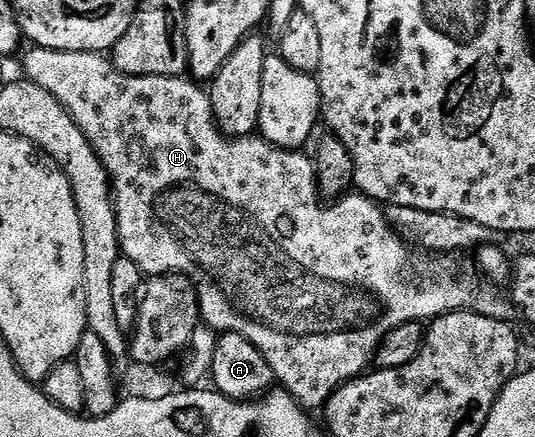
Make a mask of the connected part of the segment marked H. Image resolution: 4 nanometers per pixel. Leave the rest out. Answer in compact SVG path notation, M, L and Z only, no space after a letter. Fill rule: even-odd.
M33 46L26 52L24 77L28 79L28 81L35 83L39 88L43 88L49 92L51 96L55 96L55 100L59 100L59 104L63 104L63 108L72 116L77 127L83 132L83 136L87 136L87 140L91 143L91 145L93 145L97 155L100 156L101 163L103 163L105 171L109 174L111 189L115 195L115 205L117 207L117 231L119 232L119 240L121 241L122 255L132 260L132 262L141 270L142 275L145 276L184 276L190 280L197 280L197 277L202 274L202 276L210 282L209 290L207 287L203 286L203 284L197 286L197 296L201 304L201 316L204 325L209 325L211 329L217 330L216 332L238 334L247 340L251 340L251 344L255 344L255 348L259 348L259 352L263 356L263 360L271 368L274 379L280 383L283 389L287 391L287 393L290 394L300 406L304 406L306 411L320 411L322 407L324 407L326 400L328 400L329 397L333 395L333 393L335 393L341 385L343 385L343 383L350 382L353 378L359 378L362 374L366 373L366 371L370 369L371 363L374 361L377 348L385 339L387 332L391 332L395 328L399 328L399 324L403 324L404 322L425 322L426 320L439 318L443 314L452 314L455 310L471 310L474 314L491 316L500 322L509 322L510 319L514 317L515 311L512 301L510 301L506 295L504 298L504 296L497 291L500 289L498 289L496 285L493 285L487 280L482 280L476 273L474 273L475 275L464 274L464 272L461 271L460 264L456 262L458 260L456 257L434 256L428 252L418 252L416 249L411 248L409 243L403 241L402 238L397 235L396 230L394 230L393 227L385 221L385 210L382 209L378 203L374 202L372 198L367 198L360 192L350 192L346 194L343 199L345 210L328 210L328 208L325 207L328 205L326 205L323 201L320 190L317 189L317 172L308 153L305 155L305 152L284 150L278 146L272 146L270 142L265 141L265 139L260 136L250 136L247 138L225 137L222 130L217 127L217 121L213 115L211 100L209 99L208 93L206 93L204 89L200 90L200 88L197 87L200 85L198 85L196 81L190 80L188 77L182 76L180 78L168 78L167 76L131 76L130 74L119 72L119 68L115 68L112 61L110 61L104 53L63 52L62 50L48 50L42 46Z

